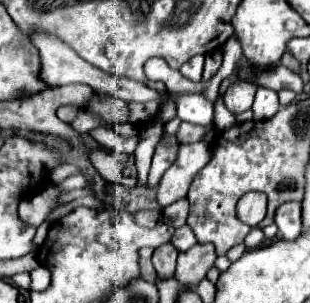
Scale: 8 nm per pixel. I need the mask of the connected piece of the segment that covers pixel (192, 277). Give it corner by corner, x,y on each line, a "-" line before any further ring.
196,243
194,247
190,247
190,251
182,251
178,255
178,267
176,267
176,279
180,283
190,283
196,285
198,281
202,281
208,273
208,269
214,265
216,261
216,251
212,243

